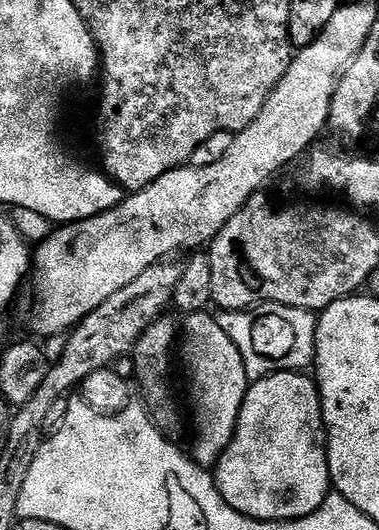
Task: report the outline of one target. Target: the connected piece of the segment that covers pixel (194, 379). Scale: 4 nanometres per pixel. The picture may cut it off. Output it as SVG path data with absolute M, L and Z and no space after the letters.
M212 311L185 316L183 340L184 343L179 348L179 360L180 363L181 360L185 363L185 372L189 375L189 396L193 399L191 428L194 428L194 432L191 458L202 468L209 470L225 453L235 434L251 381L245 369L243 354L239 354L239 346L235 346L235 342L227 338L227 330L219 326Z

